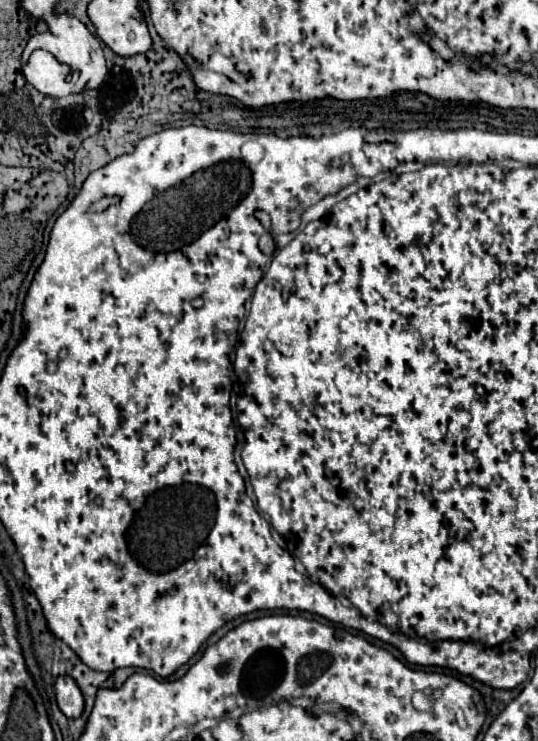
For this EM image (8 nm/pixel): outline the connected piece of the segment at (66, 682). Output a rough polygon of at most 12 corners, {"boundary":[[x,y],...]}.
{"boundary":[[58,676],[54,696],[68,718],[78,718],[84,698],[70,676]]}

